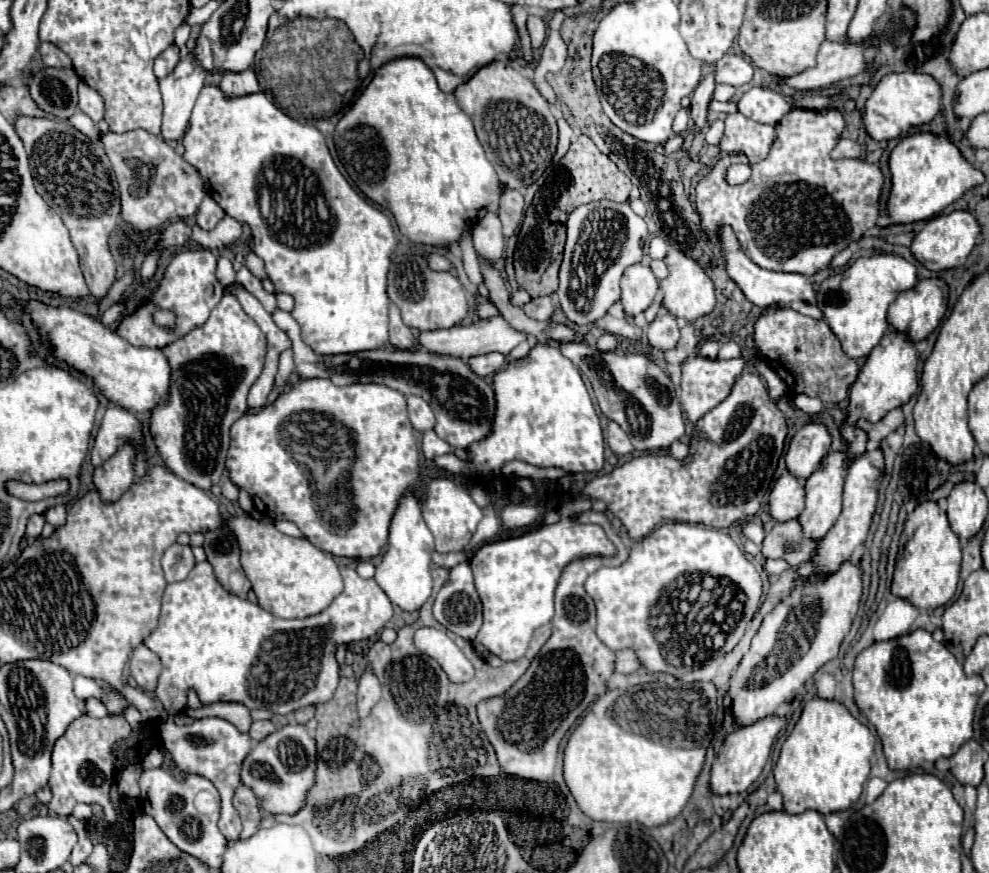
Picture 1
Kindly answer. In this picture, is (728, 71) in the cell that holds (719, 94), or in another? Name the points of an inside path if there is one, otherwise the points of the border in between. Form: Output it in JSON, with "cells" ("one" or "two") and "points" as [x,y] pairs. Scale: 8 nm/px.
{"cells":"two","points":[[716,83],[729,84],[730,86],[735,86],[739,89]]}

